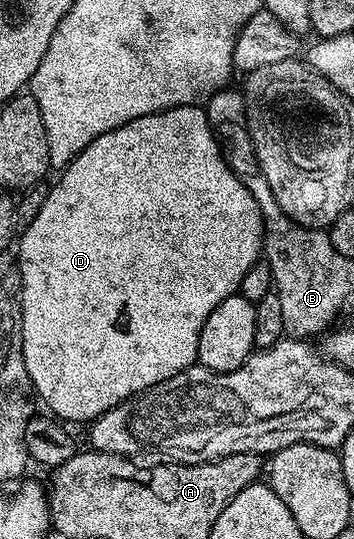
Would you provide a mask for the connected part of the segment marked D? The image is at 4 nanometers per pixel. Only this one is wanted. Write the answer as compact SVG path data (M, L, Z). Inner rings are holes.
M200 104L175 106L169 110L159 110L157 114L138 116L138 120L130 120L98 136L89 146L82 148L82 152L76 154L69 166L59 171L57 178L60 179L56 183L51 183L46 204L42 204L38 216L34 216L30 225L23 227L18 238L22 356L26 360L26 372L32 381L35 397L40 397L53 410L49 411L57 419L68 424L88 424L101 418L119 402L140 394L154 384L170 380L170 376L196 362L198 336L202 332L202 324L206 324L206 316L210 316L210 312L214 312L222 300L237 293L242 284L242 276L246 276L246 272L250 272L250 268L261 261L264 222L260 219L260 209L254 196L250 196L240 175L226 161L218 135L208 123L208 111Z

